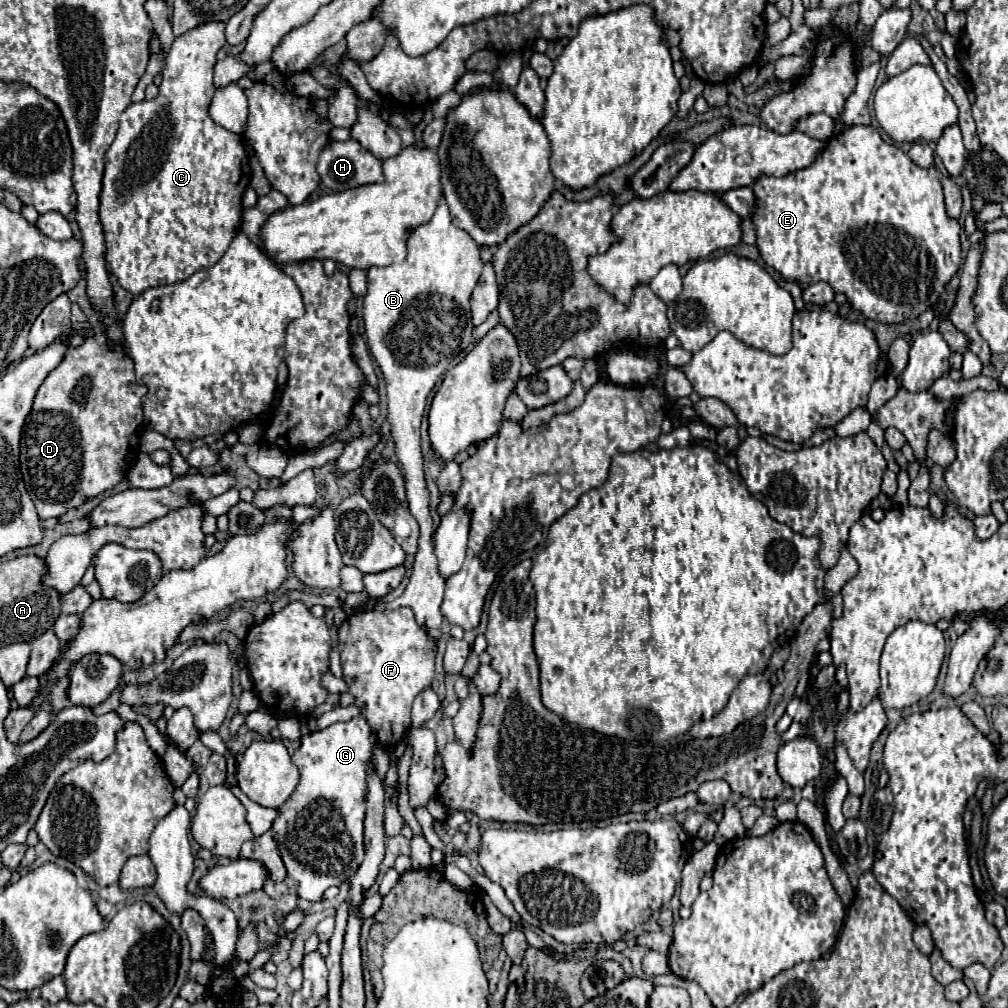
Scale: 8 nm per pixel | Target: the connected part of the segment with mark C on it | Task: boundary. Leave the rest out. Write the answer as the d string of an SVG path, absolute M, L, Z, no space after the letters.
M212 22L212 24L200 24L198 28L184 32L182 36L174 38L174 44L166 56L164 62L164 70L162 70L162 82L160 82L160 92L154 100L142 100L136 104L130 104L122 116L120 116L120 128L118 134L110 146L110 150L106 152L106 168L104 168L104 178L102 178L102 192L100 192L100 208L98 208L98 216L100 216L100 224L102 224L102 232L104 232L104 246L106 246L106 268L108 272L112 272L120 286L126 288L128 292L132 292L134 296L140 296L144 290L148 288L156 288L156 286L166 286L166 284L174 284L180 280L190 278L196 270L208 268L212 264L216 264L224 252L228 250L230 242L234 240L234 236L240 230L242 224L242 194L250 184L250 164L248 164L248 154L246 154L246 144L244 138L240 134L228 132L226 128L218 126L210 116L208 116L208 104L214 96L214 84L212 84L212 72L214 72L214 64L216 64L216 52L224 46L226 38L224 38L224 24L222 22Z

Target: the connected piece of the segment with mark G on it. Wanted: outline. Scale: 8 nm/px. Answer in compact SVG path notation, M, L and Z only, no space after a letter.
M356 716L348 722L332 724L324 730L304 734L300 746L292 754L292 762L300 772L300 784L278 810L272 824L272 832L278 842L280 858L288 870L288 876L296 884L298 896L310 902L318 902L330 886L340 886L352 878L352 872L364 860L364 818L366 812L366 768L372 752L372 730L364 716Z

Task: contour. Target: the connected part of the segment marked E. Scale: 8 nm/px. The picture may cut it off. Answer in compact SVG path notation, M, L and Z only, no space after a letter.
M846 126L844 130L836 132L824 146L824 150L816 156L816 160L802 170L790 172L786 176L760 176L754 180L752 190L756 196L756 208L752 214L752 222L756 228L756 248L762 256L762 260L772 266L776 272L782 274L784 280L796 280L800 284L816 284L818 280L828 282L834 292L840 292L848 298L854 310L862 312L864 318L884 322L884 324L898 324L910 318L918 318L924 310L932 308L942 294L948 280L958 272L960 268L960 224L958 220L948 218L944 208L944 196L942 196L942 172L936 168L920 168L916 166L898 146L888 144L882 140L878 130L874 126Z

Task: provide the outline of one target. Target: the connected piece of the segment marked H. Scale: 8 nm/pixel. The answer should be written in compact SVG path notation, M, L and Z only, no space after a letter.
M356 140L326 144L318 156L316 170L322 184L334 192L384 180L382 160L376 160Z

